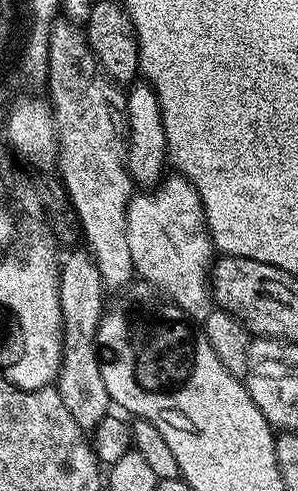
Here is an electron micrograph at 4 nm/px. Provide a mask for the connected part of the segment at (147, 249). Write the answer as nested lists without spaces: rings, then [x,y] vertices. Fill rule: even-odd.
[[[168,174],[151,190],[139,194],[132,196],[126,210],[126,243],[130,246],[135,275],[181,308],[189,320],[203,322],[214,311],[209,268],[214,260],[214,249],[212,237],[208,235],[208,226],[204,223],[204,207],[196,187],[185,176]]]

